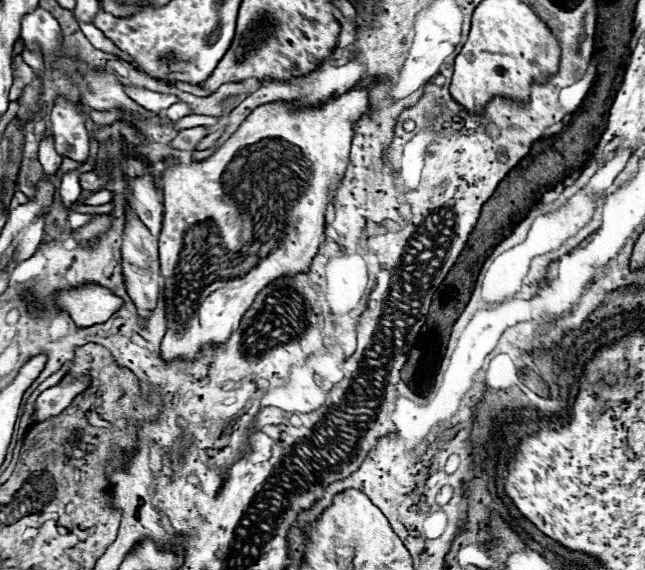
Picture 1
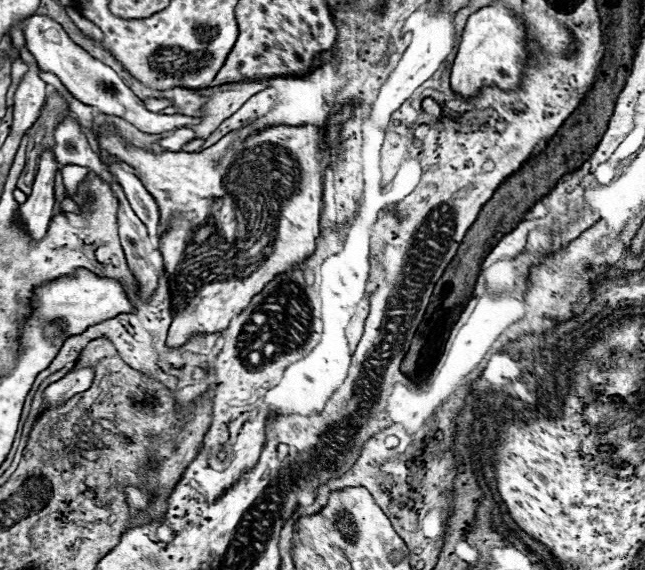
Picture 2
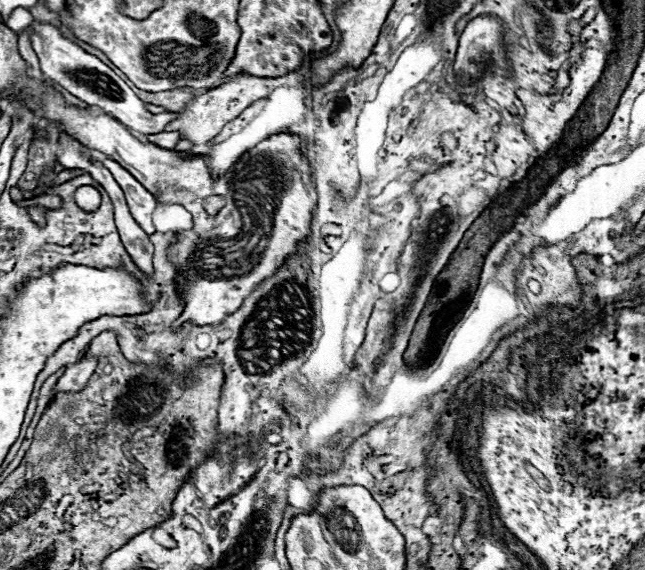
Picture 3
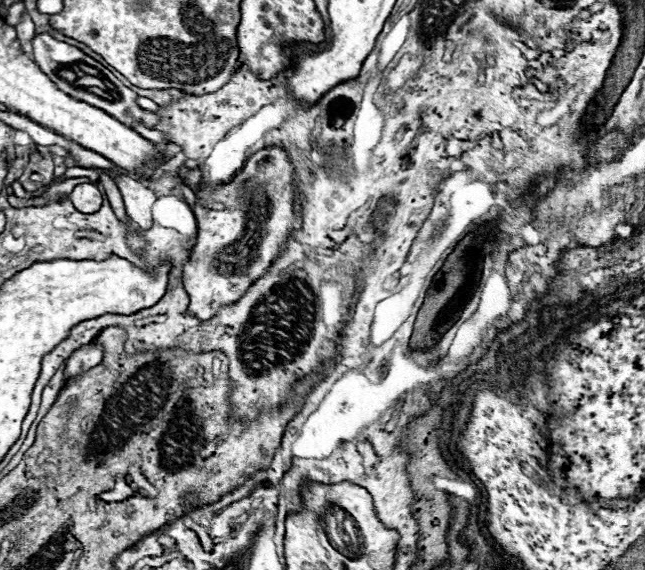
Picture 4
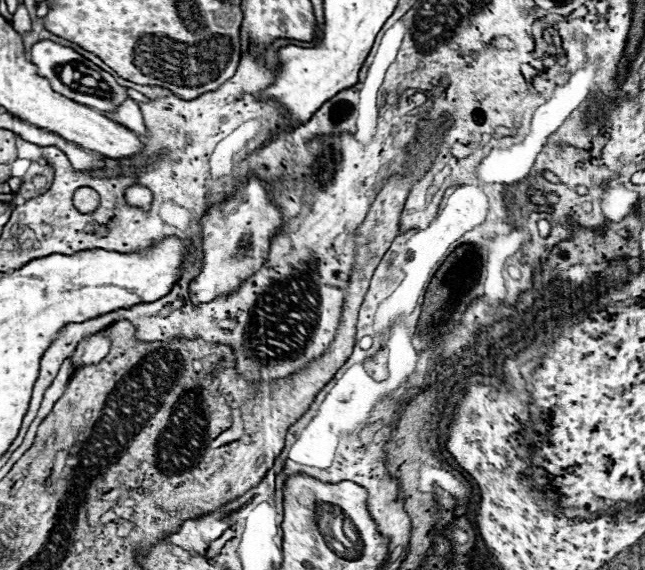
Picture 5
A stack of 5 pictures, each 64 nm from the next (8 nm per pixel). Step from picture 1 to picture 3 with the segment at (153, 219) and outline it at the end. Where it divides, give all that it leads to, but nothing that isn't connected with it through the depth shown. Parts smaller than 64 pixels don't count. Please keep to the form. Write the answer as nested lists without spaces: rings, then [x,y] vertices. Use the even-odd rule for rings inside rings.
[[[92,152],[92,160],[104,164],[112,172],[116,182],[124,190],[124,196],[126,196],[126,202],[128,202],[128,208],[130,208],[130,214],[134,216],[134,220],[142,226],[142,230],[146,234],[154,234],[156,228],[152,224],[152,210],[156,206],[156,198],[130,172],[126,172],[112,158],[108,158],[108,156],[100,154],[100,152]]]

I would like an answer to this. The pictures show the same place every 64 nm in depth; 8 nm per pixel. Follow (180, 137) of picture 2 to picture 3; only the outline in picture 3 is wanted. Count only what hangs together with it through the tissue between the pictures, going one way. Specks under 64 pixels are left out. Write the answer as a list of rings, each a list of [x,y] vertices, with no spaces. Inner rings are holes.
[[[158,132],[158,134],[140,134],[142,140],[150,140],[152,144],[158,144],[160,148],[168,148],[172,150],[176,146],[176,142],[180,140],[178,132]]]

